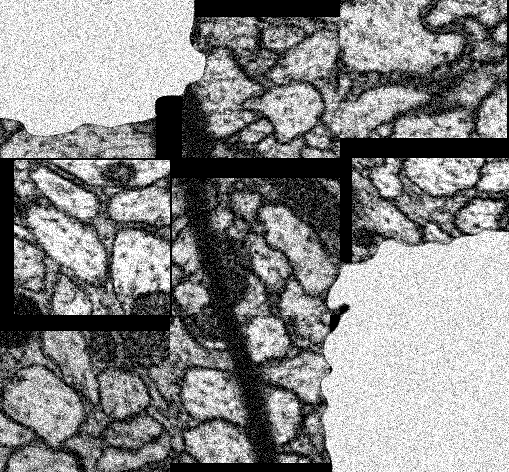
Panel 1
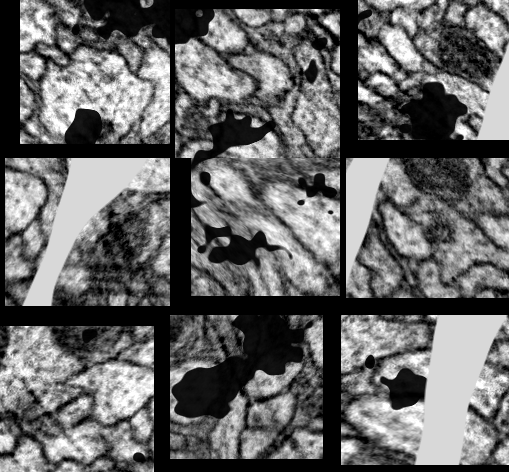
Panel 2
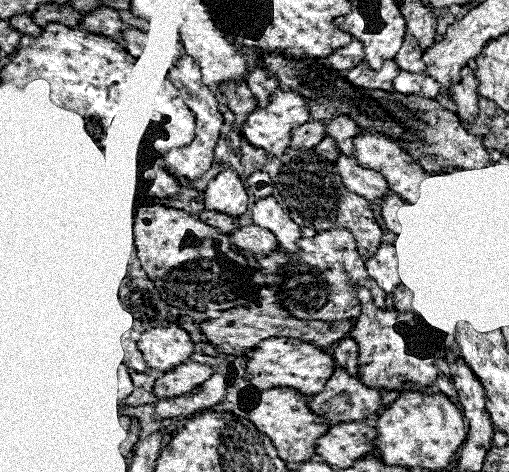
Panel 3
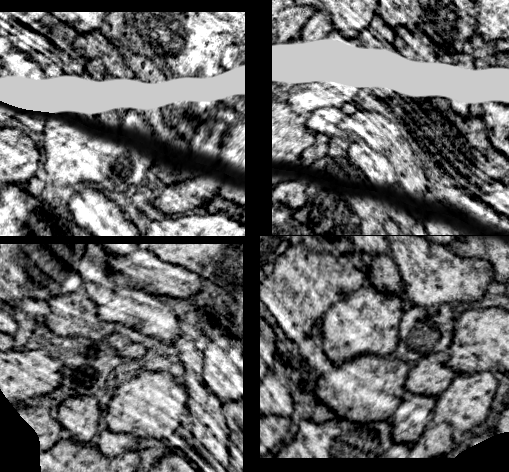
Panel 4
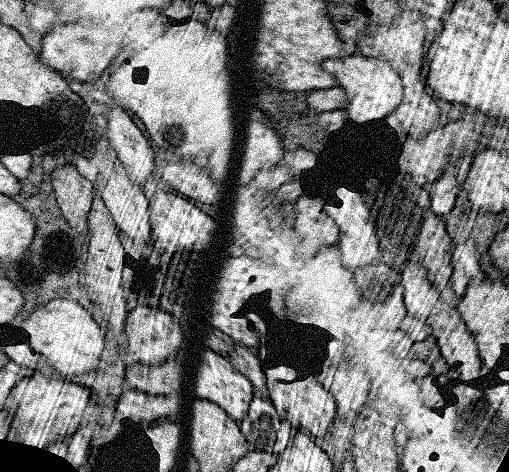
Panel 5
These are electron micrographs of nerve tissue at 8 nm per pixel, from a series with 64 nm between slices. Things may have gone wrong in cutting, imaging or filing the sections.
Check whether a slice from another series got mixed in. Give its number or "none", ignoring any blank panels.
none

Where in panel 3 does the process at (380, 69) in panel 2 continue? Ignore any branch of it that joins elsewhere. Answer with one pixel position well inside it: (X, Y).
(224, 194)

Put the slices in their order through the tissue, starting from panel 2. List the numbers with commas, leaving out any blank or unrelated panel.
2, 4, 5, 1, 3

